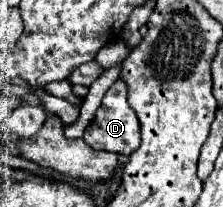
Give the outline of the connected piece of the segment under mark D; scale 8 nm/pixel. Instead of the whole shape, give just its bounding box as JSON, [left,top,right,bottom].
[84,80,140,156]

